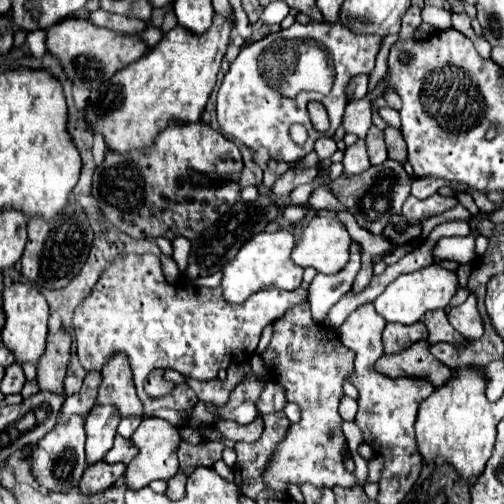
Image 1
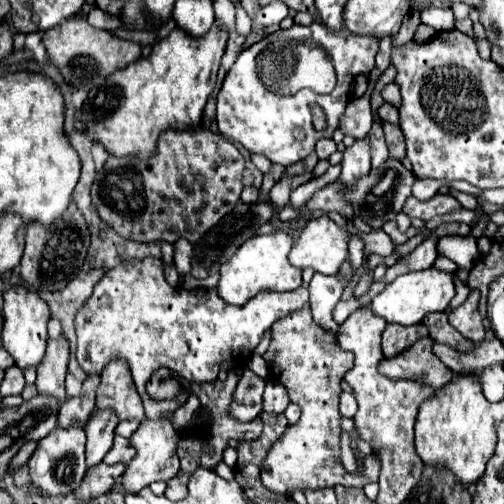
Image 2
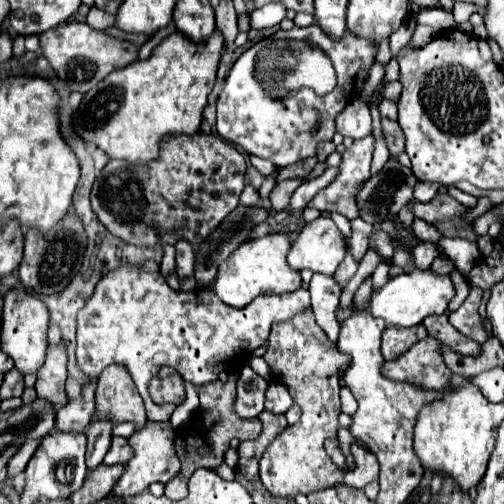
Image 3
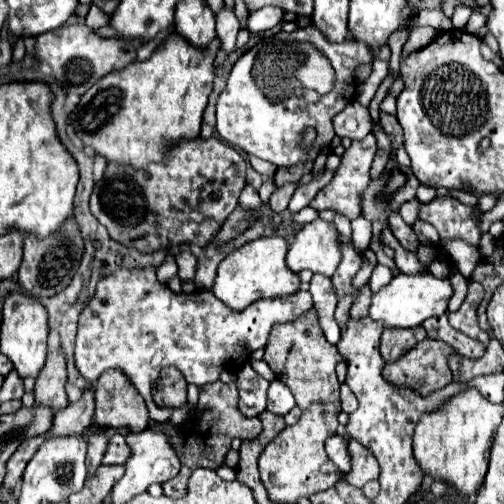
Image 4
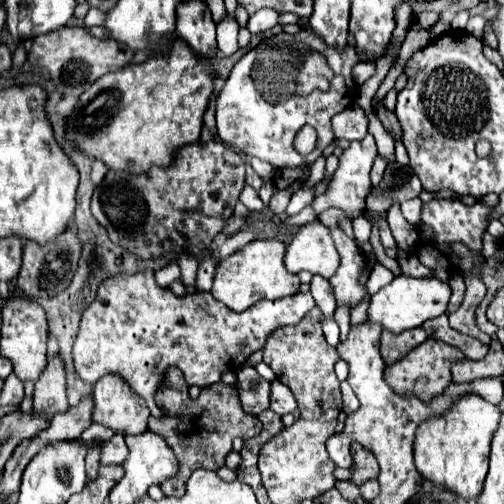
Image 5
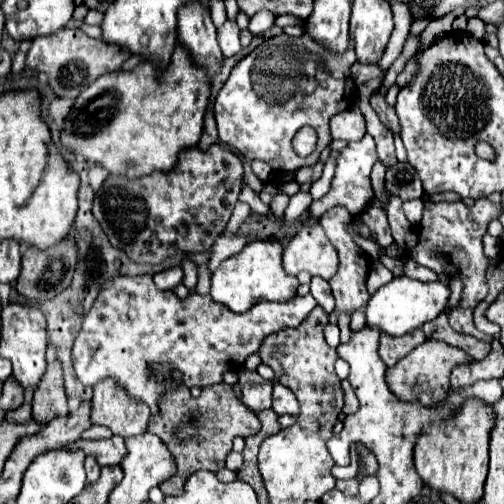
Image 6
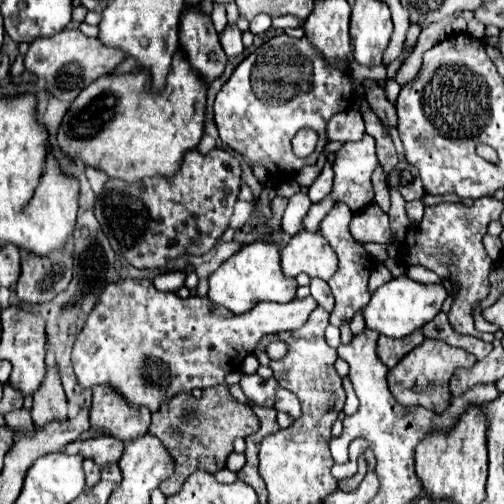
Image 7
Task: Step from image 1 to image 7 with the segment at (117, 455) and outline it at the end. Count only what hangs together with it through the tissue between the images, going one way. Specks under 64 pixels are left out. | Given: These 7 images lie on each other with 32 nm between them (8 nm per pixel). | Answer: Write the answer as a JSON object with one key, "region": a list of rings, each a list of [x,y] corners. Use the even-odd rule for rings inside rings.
{"region":[[[100,436],[86,442],[78,440],[70,444],[66,450],[68,454],[84,454],[86,458],[92,458],[98,466],[106,466],[120,460],[124,452],[124,444],[120,444],[118,440],[112,440],[112,436]]]}

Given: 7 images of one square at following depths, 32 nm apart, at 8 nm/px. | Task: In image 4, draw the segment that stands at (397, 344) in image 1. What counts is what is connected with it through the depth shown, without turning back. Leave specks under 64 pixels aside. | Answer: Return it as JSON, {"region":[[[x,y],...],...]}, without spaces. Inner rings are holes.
{"region":[[[422,326],[400,330],[400,328],[386,328],[382,334],[382,358],[386,362],[394,362],[400,356],[404,356],[410,348],[414,348],[418,342],[426,338],[426,330]]]}

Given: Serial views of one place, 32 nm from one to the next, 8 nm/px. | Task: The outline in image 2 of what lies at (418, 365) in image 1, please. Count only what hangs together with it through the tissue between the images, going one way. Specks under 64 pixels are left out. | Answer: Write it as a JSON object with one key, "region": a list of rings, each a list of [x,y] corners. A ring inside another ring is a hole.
{"region":[[[422,338],[394,358],[382,358],[378,372],[394,380],[414,378],[432,388],[442,388],[452,380],[452,372],[432,354],[432,346],[434,342],[430,338]]]}

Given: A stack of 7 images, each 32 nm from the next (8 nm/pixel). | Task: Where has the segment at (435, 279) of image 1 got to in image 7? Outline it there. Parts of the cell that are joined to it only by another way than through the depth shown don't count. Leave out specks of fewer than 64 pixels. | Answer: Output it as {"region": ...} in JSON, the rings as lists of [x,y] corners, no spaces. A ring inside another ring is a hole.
{"region":[[[408,276],[392,278],[372,294],[368,306],[364,308],[366,328],[378,330],[380,334],[390,338],[404,338],[414,330],[422,328],[426,322],[430,322],[442,310],[446,298],[448,290],[442,284],[418,284]]]}

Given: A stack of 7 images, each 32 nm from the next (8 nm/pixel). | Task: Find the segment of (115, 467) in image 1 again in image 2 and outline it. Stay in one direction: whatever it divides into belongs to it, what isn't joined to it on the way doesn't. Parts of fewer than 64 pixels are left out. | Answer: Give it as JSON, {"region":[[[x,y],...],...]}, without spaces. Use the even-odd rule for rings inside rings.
{"region":[[[104,462],[96,464],[96,468],[88,468],[88,472],[84,474],[84,482],[76,490],[76,496],[80,500],[88,500],[110,492],[112,486],[116,486],[116,478],[124,474],[124,468],[126,468],[124,464],[108,466]]]}

